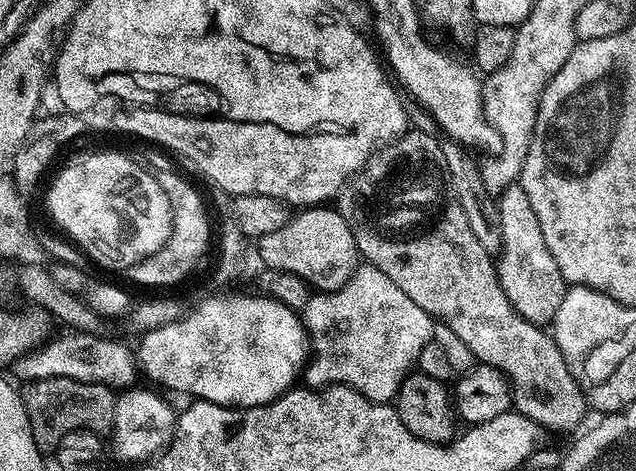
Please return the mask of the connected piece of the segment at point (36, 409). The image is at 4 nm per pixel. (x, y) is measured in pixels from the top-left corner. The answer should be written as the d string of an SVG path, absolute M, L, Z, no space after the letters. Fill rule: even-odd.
M48 377L28 382L24 386L23 396L27 419L31 423L31 435L35 435L35 443L41 448L42 454L52 454L59 439L76 429L86 429L98 435L108 434L112 430L117 393L108 385L66 377Z

